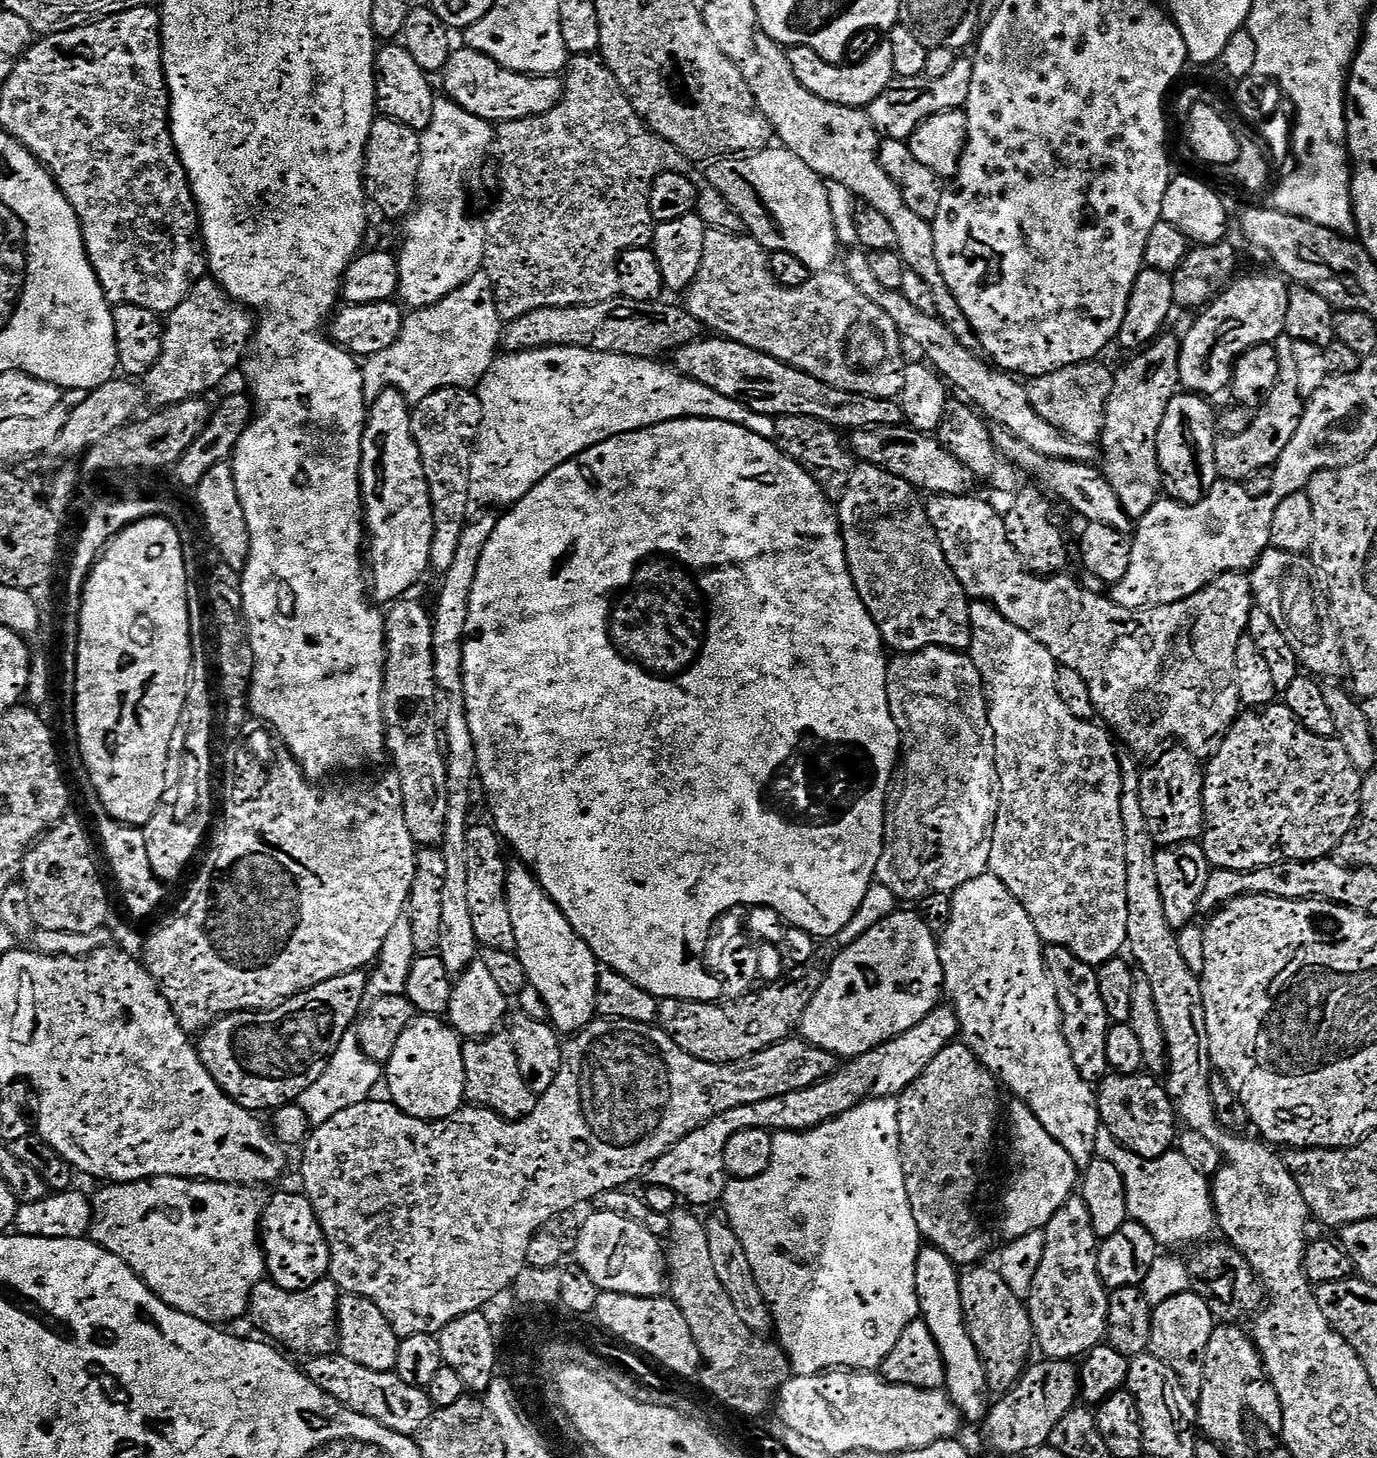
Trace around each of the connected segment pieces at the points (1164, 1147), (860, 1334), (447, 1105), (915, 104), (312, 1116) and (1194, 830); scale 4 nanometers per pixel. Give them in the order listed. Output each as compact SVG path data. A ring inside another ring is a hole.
M1109 1074L1099 1081L1096 1105L1103 1131L1126 1151L1144 1159L1158 1159L1177 1143L1178 1117L1168 1090L1152 1074L1117 1076Z
M885 1098L883 1100L863 1100L861 1104L855 1104L852 1108L841 1113L840 1116L833 1117L832 1120L825 1121L824 1124L817 1125L816 1128L807 1128L804 1132L777 1132L772 1136L772 1153L770 1154L770 1164L768 1168L758 1178L750 1178L749 1180L733 1180L729 1179L722 1188L722 1205L724 1204L723 1215L726 1217L728 1225L732 1228L734 1234L738 1238L738 1242L742 1244L742 1250L746 1250L746 1258L750 1258L750 1270L754 1270L754 1278L758 1282L758 1286L762 1290L762 1298L768 1303L768 1309L772 1312L772 1323L774 1325L775 1335L778 1337L778 1343L784 1349L784 1355L788 1358L789 1369L798 1376L817 1376L819 1372L830 1372L833 1370L851 1370L854 1372L872 1372L879 1369L880 1363L886 1358L886 1354L890 1354L890 1350L894 1350L894 1346L898 1342L898 1338L902 1338L902 1330L906 1330L906 1326L911 1320L917 1319L920 1315L920 1307L918 1306L918 1294L914 1286L914 1270L916 1269L917 1254L920 1253L922 1247L922 1237L914 1222L914 1216L910 1210L910 1202L906 1194L906 1186L904 1185L904 1172L900 1169L900 1157L897 1149L888 1145L888 1132L884 1129L884 1124L888 1126L896 1123L896 1110L898 1104L895 1099Z
M421 1015L412 1021L412 1025L398 1038L394 1054L390 1054L386 1065L386 1082L391 1103L397 1104L401 1112L410 1114L419 1120L441 1120L460 1111L465 1103L464 1067L460 1050L462 1040L443 1019Z
M971 59L956 60L941 76L930 76L927 78L915 76L909 80L897 79L868 105L866 109L868 121L872 123L873 130L880 138L907 141L908 137L914 134L916 127L926 118L939 112L963 109L970 92Z
M353 1029L344 1032L339 1039L338 1046L328 1057L321 1070L309 1081L306 1090L302 1092L296 1101L304 1112L311 1125L318 1125L328 1121L338 1114L339 1110L347 1106L358 1105L368 1100L372 1095L378 1080L382 1078L381 1065L365 1055L356 1042L356 1034Z
M1172 747L1176 748L1170 749L1169 752L1161 751L1155 757L1157 760L1145 772L1139 773L1142 814L1148 833L1152 836L1153 845L1156 846L1190 844L1199 841L1204 831L1204 774L1201 765L1196 765L1199 764L1197 757L1193 756L1187 748Z

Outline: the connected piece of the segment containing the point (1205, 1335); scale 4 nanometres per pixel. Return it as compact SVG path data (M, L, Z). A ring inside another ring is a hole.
M1191 1290L1174 1298L1166 1298L1166 1302L1152 1308L1151 1355L1174 1370L1176 1379L1189 1398L1199 1397L1200 1387L1204 1385L1204 1351L1213 1327L1214 1317L1210 1306L1206 1306L1206 1302Z

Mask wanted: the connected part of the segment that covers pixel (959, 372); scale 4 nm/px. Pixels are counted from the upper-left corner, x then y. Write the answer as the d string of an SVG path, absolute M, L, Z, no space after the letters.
M860 250L847 256L843 269L848 280L854 282L854 286L858 287L860 293L865 294L870 302L874 303L877 311L884 314L895 326L895 328L908 340L910 340L916 347L920 348L921 352L928 356L927 363L935 368L940 373L941 377L953 389L957 388L959 395L963 397L967 403L971 404L973 408L984 418L985 421L997 424L1000 428L1005 428L1006 431L1012 435L1011 439L1018 443L1025 443L1031 450L1037 451L1038 454L1045 455L1049 458L1066 459L1073 461L1092 462L1097 459L1098 452L1095 447L1081 440L1071 440L1063 432L1059 432L1054 426L1050 426L1042 417L1032 409L1032 403L1028 400L1027 387L1015 375L1009 374L995 366L993 366L987 359L975 356L966 345L960 344L960 340L954 333L940 320L938 317L930 315L922 311L918 311L912 307L910 302L906 300L905 296L900 292L886 290L884 286L879 285L878 280L870 274L870 264L867 255Z

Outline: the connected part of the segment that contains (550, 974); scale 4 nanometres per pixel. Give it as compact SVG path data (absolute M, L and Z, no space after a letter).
M516 862L509 867L506 882L506 898L510 910L510 926L514 930L512 943L518 959L522 962L525 981L540 995L544 1008L548 1011L547 1019L560 1034L575 1034L591 1024L596 1013L595 992L598 975L596 956L586 946L586 942L570 926L570 922L558 910L558 906L544 893L544 887L525 865Z

